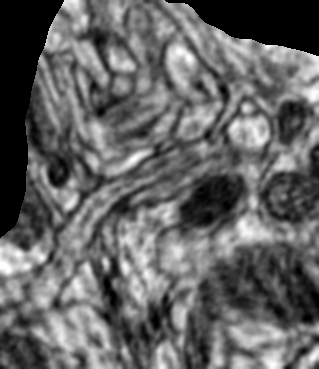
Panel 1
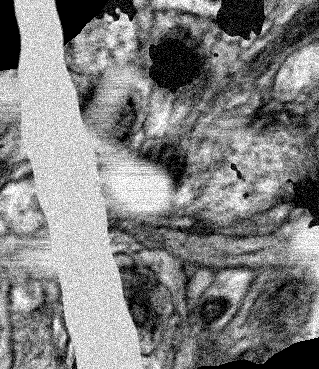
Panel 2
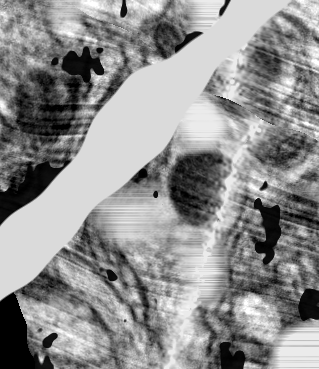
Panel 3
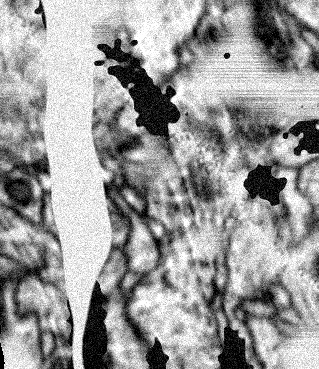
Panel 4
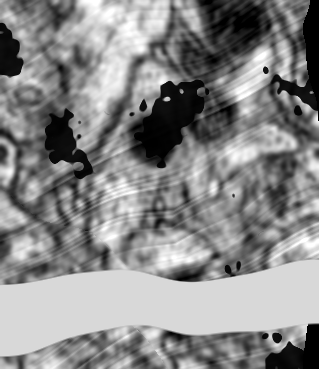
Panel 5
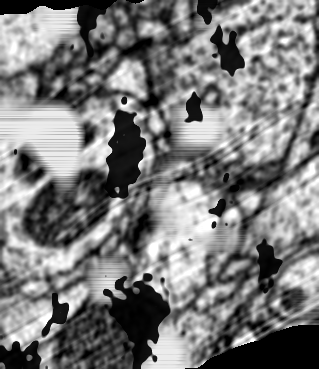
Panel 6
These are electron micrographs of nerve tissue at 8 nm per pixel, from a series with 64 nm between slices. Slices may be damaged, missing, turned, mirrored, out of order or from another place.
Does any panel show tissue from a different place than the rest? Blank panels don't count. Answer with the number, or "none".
6

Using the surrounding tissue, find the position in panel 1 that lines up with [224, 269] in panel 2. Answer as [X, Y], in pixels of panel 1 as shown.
[80, 201]

